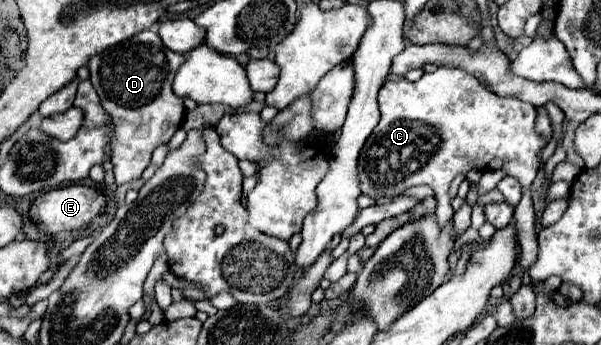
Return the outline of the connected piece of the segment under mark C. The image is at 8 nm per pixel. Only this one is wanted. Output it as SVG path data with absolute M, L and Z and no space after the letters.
M441 67L433 73L423 73L423 77L415 83L407 79L387 81L379 91L379 111L381 121L359 153L357 177L361 193L373 199L381 199L397 197L405 189L415 185L429 185L435 191L435 199L439 201L435 209L437 225L447 225L449 219L453 219L447 189L457 175L469 173L471 169L501 169L505 175L519 179L521 185L531 185L539 169L539 153L547 145L547 139L535 131L537 111L531 103L525 103L517 97L499 97L497 93L487 89L479 79L461 69Z

